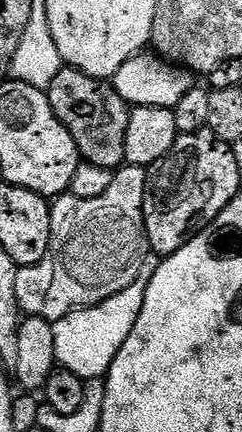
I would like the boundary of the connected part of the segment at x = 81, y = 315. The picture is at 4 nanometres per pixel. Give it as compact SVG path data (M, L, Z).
M153 253L144 257L144 265L140 265L140 277L136 277L128 289L120 289L116 297L108 297L108 301L91 307L82 307L54 323L58 367L68 369L76 373L76 377L85 380L109 376L112 361L116 361L116 353L120 353L124 341L128 341L128 333L132 333L132 325L136 325L140 309L144 309L146 290L152 277L156 277L159 262L159 256Z

